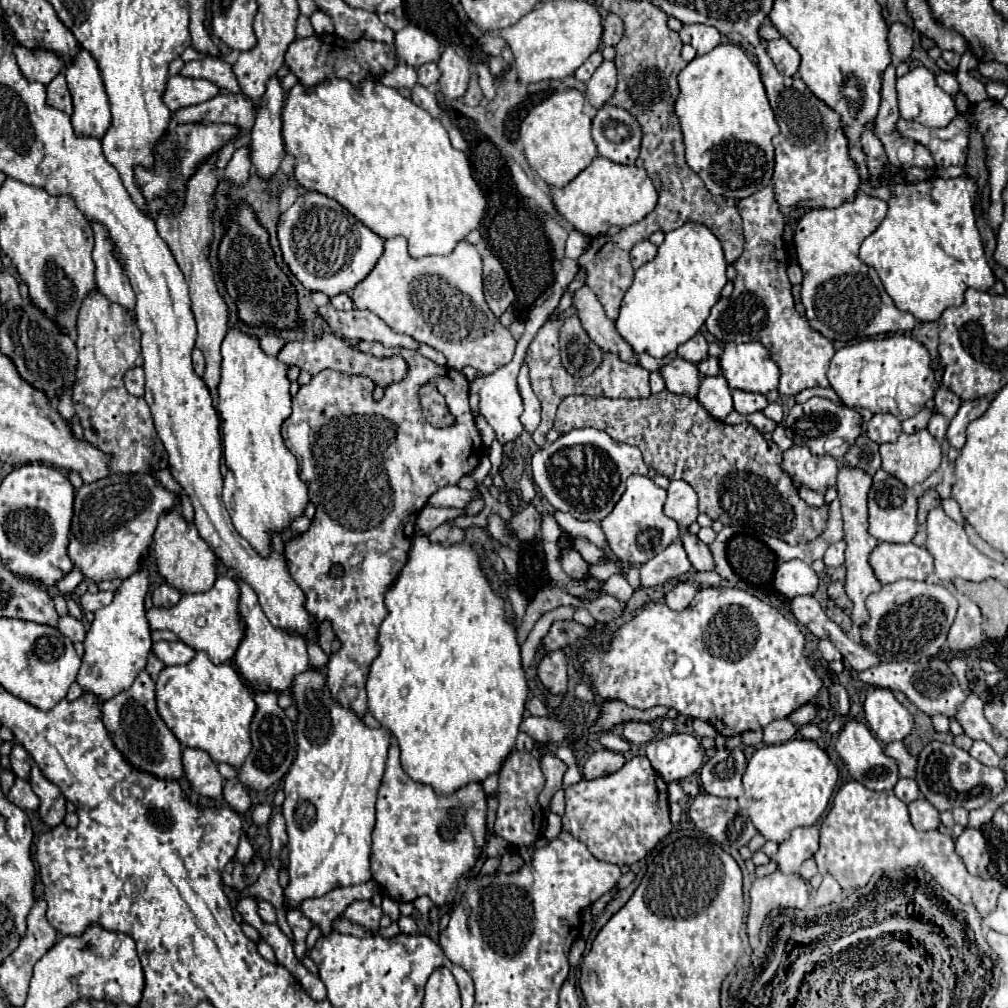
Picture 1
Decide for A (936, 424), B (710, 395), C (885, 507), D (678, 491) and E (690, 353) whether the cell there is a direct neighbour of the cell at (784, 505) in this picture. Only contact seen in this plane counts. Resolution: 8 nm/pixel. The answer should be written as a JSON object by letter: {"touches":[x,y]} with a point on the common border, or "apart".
{"A":"apart","B":{"touches":[707,410]},"C":"apart","D":{"touches":[693,490]},"E":"apart"}

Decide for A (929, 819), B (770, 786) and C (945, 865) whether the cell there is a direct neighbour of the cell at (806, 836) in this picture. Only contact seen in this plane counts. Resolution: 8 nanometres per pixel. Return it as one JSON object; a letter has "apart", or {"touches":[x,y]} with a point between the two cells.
{"A":"apart","B":{"touches":[795,828]},"C":{"touches":[819,840]}}

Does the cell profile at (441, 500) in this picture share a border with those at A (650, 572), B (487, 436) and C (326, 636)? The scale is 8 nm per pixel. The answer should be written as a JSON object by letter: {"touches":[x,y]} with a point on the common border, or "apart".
{"A":"apart","B":"apart","C":"apart"}

